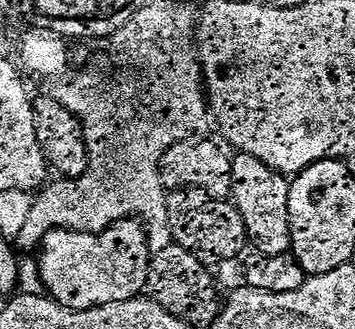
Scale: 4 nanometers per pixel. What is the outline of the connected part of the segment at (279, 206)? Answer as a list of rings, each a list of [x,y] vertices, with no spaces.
[[[237,152],[232,157],[231,204],[242,215],[248,232],[248,245],[257,249],[260,257],[282,257],[292,248],[288,218],[289,178],[274,169],[267,169],[254,155]]]

